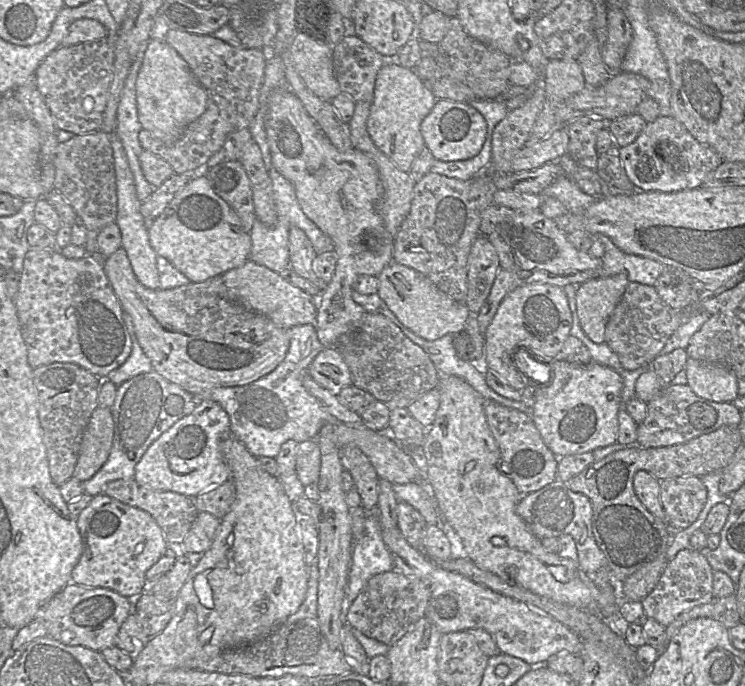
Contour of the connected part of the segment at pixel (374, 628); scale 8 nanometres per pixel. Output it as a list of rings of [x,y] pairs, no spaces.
[[[397,570],[383,572],[371,577],[349,604],[346,621],[365,636],[391,647],[425,616],[429,599],[430,588],[423,580],[407,577]]]

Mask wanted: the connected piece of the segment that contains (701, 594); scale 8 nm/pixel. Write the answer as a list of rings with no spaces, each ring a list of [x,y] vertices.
[[[692,548],[680,550],[667,563],[655,588],[641,601],[646,616],[667,627],[681,613],[711,602],[714,599],[713,573],[703,552]]]

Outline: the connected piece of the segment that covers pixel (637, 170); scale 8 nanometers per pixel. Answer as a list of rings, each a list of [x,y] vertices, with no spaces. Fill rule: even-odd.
[[[659,116],[654,122],[647,123],[638,138],[631,144],[616,148],[625,172],[634,188],[640,191],[678,192],[701,187],[706,175],[724,161],[712,148],[700,143],[673,116]]]

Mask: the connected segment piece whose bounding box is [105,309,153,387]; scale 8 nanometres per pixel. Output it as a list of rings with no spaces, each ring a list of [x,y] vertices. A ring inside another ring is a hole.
[[[124,309],[122,312],[123,320],[132,340],[132,351],[128,359],[105,378],[113,382],[117,387],[137,375],[153,371],[150,359],[138,342],[131,316]]]

